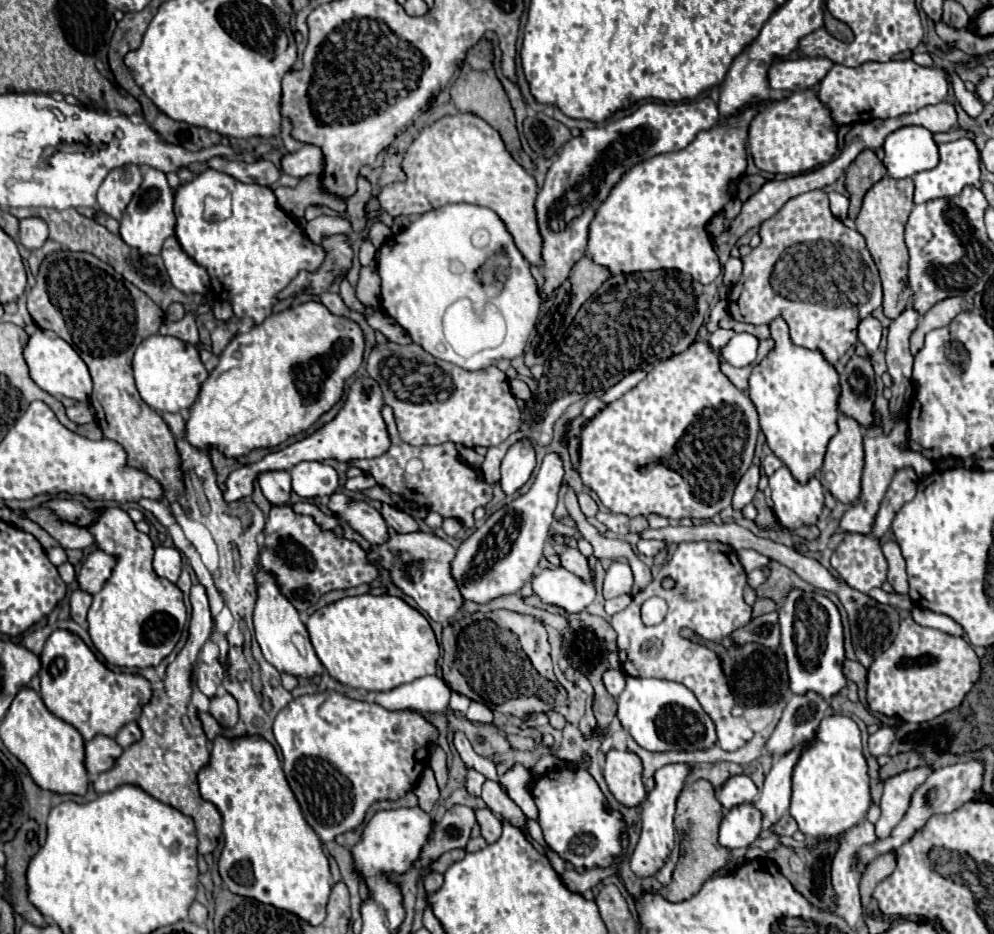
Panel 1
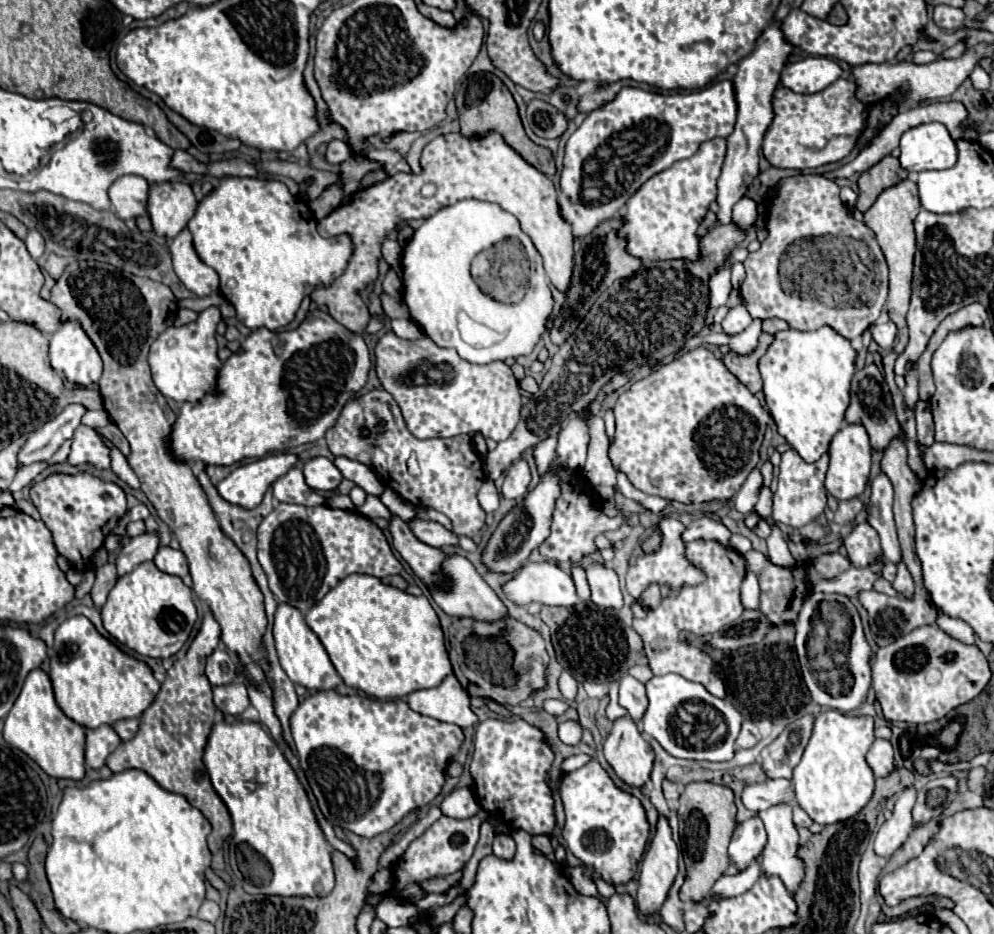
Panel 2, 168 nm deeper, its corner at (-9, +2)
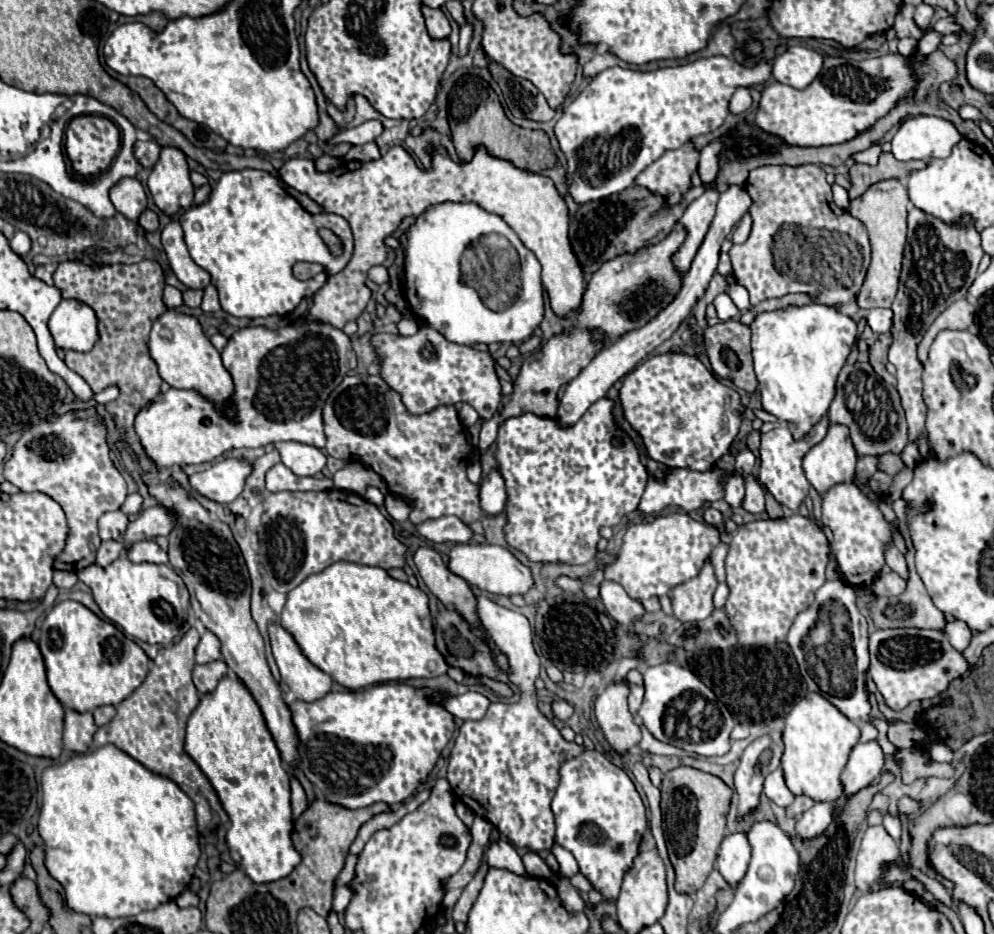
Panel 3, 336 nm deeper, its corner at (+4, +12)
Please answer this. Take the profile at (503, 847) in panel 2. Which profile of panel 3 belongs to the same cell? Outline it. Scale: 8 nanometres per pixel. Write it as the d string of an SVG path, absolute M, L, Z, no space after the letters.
M500 838L500 840L496 840L496 842L490 844L490 848L486 850L486 862L490 866L494 866L494 868L506 868L510 872L528 876L526 870L524 870L522 858L518 856L516 848L508 840L504 840L504 838Z

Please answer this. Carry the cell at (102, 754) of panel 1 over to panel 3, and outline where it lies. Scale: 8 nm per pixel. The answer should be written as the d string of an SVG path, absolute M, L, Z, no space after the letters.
M66 710L64 718L64 746L76 754L86 754L92 748L92 736L96 734L98 726L90 712L76 712Z

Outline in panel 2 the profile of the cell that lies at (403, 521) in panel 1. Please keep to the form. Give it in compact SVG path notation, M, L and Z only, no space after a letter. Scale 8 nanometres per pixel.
M411 520L409 522L413 534L435 548L445 548L445 546L459 546L459 538L447 530L445 526L437 524L437 522L425 522L425 520Z

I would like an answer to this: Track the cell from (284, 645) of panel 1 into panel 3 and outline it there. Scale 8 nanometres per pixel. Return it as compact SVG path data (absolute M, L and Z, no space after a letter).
M268 624L268 636L282 680L290 686L296 698L314 702L330 692L332 678L304 656L294 636L286 628L282 628L282 624Z

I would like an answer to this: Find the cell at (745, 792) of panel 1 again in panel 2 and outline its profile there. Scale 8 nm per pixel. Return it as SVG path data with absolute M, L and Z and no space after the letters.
M765 780L761 784L745 786L743 790L743 804L749 810L767 810L775 804L793 804L793 788L789 780Z

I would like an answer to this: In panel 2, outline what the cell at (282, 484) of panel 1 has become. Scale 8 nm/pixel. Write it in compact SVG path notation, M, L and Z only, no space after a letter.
M291 468L287 474L275 480L273 496L279 502L293 502L293 504L303 504L303 506L325 504L325 498L307 486L303 472L299 468Z

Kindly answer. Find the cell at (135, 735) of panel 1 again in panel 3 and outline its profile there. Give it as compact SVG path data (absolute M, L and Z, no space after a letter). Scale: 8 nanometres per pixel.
M100 706L100 708L94 710L94 720L96 720L98 726L106 726L114 716L116 716L114 706Z

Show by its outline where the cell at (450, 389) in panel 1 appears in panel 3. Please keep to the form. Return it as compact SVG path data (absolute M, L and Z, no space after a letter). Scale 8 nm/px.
M420 326L418 332L410 338L398 336L398 334L374 334L370 342L380 358L380 376L392 390L396 390L400 394L400 398L410 414L420 416L420 414L428 414L440 406L456 406L460 402L470 404L482 420L488 420L488 418L492 418L492 414L496 414L496 410L502 402L502 386L500 386L500 380L498 380L496 368L494 368L496 360L490 356L490 352L480 352L476 348L452 344L430 326Z

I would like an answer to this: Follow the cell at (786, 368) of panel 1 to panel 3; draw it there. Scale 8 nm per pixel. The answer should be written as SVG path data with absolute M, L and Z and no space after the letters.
M812 304L812 308L790 306L786 310L764 312L756 316L750 330L762 406L768 414L790 424L794 438L804 438L828 412L838 372L856 342L856 322L836 308Z

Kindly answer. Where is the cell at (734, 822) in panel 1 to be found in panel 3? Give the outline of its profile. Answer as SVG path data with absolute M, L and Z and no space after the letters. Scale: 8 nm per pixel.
M744 832L728 834L722 840L718 852L718 870L724 876L724 880L736 886L748 868L748 860L750 860L750 846L746 834Z

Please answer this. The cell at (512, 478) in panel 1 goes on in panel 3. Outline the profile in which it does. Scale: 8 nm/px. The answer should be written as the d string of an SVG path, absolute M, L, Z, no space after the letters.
M494 468L480 482L480 506L486 514L500 514L506 504L506 486L502 474Z

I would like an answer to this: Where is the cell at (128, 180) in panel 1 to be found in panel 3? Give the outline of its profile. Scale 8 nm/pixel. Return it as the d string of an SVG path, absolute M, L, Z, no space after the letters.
M122 178L110 188L110 200L114 208L128 220L138 220L140 212L146 208L148 198L144 186L136 178Z

